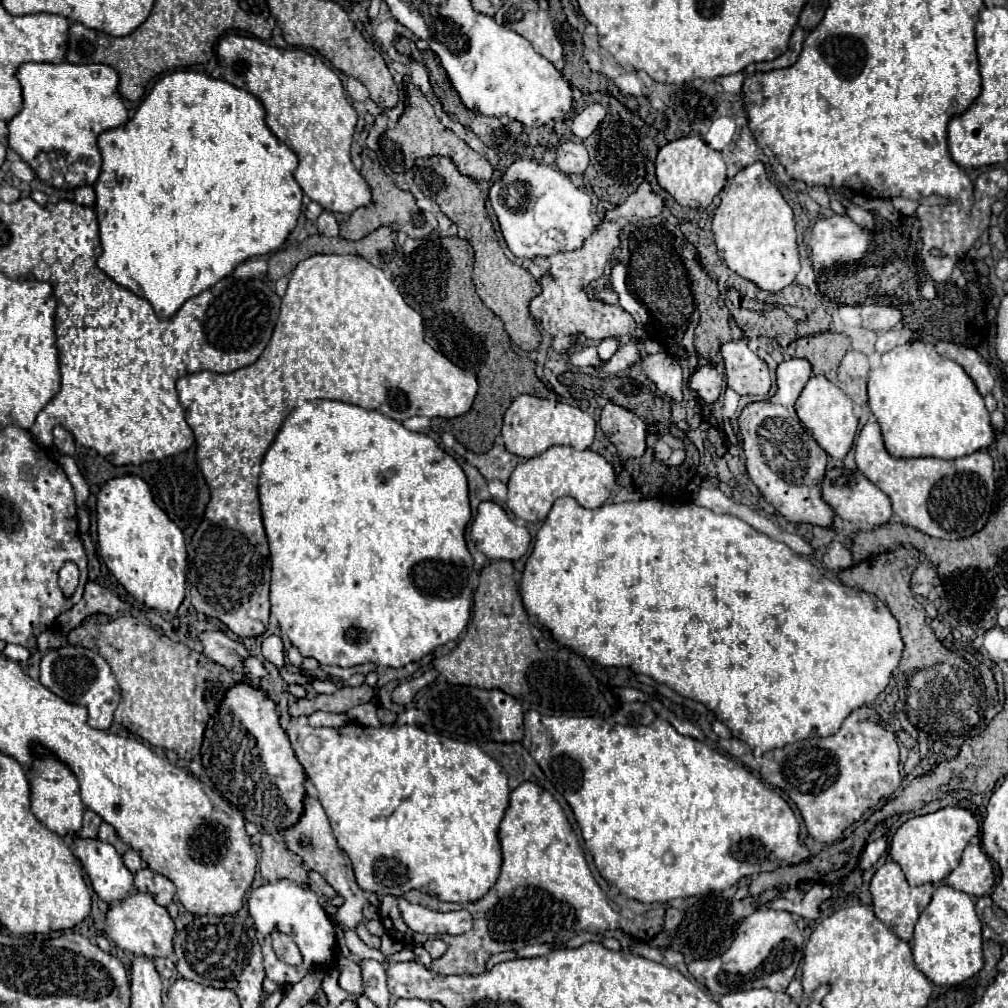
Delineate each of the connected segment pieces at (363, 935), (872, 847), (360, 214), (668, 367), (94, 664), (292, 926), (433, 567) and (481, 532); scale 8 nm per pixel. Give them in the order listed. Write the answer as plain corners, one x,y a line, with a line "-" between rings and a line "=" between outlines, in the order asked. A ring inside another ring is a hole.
363,924
357,928
357,934
359,934
359,938
361,938
367,946
371,946
371,948
379,948
379,946
381,946
381,938
379,938
379,936
369,934
369,932
367,932
367,928
365,928
=
879,838
879,840
875,840
875,842
869,842
869,844
863,848
861,856
859,856
859,868
861,868
861,870
869,870
869,868
879,860
879,856
881,856
885,850
887,850
887,840
885,840
885,838
=
363,150
361,152
361,158
363,158
363,166
361,166
361,176
367,180
369,188
371,188
371,204
369,206
363,206
363,208
357,208
353,214
349,214
339,226
341,226
341,236
347,238
347,240
361,240
365,238
369,232
377,230
379,226
391,226
393,230
403,230
407,232
411,238
425,238
429,236
435,226
437,226
437,220
431,212
423,212
417,208
415,204
415,198
411,192
405,192
405,190
399,190
389,178
387,174
381,170
379,166
379,160
377,156
371,152
371,150
=
648,354
643,358
643,372
673,402
683,400
683,375
679,363
669,354
=
61,646
47,652
41,658
41,678
39,682
51,690
55,696
69,704
79,704
89,710
89,726
107,730
113,722
113,712
119,704
119,684
109,668
109,664
93,650
81,646
=
277,880
277,882
269,882
269,884
263,884
255,890
251,890
247,904
249,904
249,914
255,922
255,928
265,936
265,944
261,948
263,948
265,976
269,980
277,982
279,986
287,986
287,984
293,986
303,980
307,970
311,970
315,966
325,970
335,962
335,950
337,950
335,928
319,904
317,892
313,892
311,888
305,888
291,880
-
273,930
285,932
297,942
297,946
303,954
303,962
299,966
283,964
277,956
273,956
273,948
271,948
271,932
=
339,400
305,402
287,416
261,462
259,498
271,550
271,614
277,618
281,630
303,656
315,658
321,666
347,668
373,662
379,666
383,664
401,668
409,662
421,660
437,646
457,640
465,630
471,616
469,608
473,596
473,586
469,582
473,572
473,558
465,546
465,526
471,520
467,478
461,466
447,452
443,452
431,436
423,432
411,432
403,428
401,422
355,404
=
491,500
477,508
471,524
471,540
489,560
519,560
527,554
531,536
525,526
517,526
507,512

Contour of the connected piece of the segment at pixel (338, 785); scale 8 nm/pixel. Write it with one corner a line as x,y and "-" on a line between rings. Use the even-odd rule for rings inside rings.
307,716
291,718
291,722
287,724
287,734
289,734
289,740
295,748
295,754
301,762
301,766
305,768
305,774
317,788
319,802
327,812
327,818
335,832
335,838
341,844
341,848
347,852
347,856
351,858
357,884
363,890
375,892
377,896
393,894
399,900
403,900
403,892
417,888
431,896
437,896
439,900
461,902
461,904
479,900
485,892
489,892
489,888
495,884
495,880
499,876
499,868
501,868
501,846
497,840
497,828
503,820
505,808
509,806
509,786
507,786
505,770
491,756
487,756
479,746
451,740
451,738
445,738
439,734
429,734
429,732
421,730
419,726
409,726
409,724
403,724
403,726
383,724
379,728
373,728
373,726
361,726
355,722
347,722
339,728
311,728
307,722

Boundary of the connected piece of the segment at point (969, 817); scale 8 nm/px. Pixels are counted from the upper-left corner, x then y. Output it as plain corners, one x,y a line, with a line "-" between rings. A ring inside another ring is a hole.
947,806
937,812
915,816
903,822
891,838
889,854
901,866
911,886
921,886
927,882
939,884
959,864
965,844
973,842
977,836
979,836
979,824
973,818
973,814
959,806

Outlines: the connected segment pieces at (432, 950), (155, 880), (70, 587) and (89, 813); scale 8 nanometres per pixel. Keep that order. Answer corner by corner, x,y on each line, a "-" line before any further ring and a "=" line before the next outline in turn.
441,938
427,940
423,944
423,947
429,952
432,959
437,959
439,956
443,956
445,950
447,950
447,944
445,944
=
143,868
141,872
135,874
135,886
139,892
149,892
155,896
157,904
161,906
167,906
171,904
173,900
173,894
175,894
175,886
169,878
149,870
149,868
=
65,562
65,566
61,568
59,572
59,586
63,588
63,592
67,596
71,596
77,588
77,582
79,582
79,570
73,562
=
85,810
83,814
83,828
79,832
81,838
97,838
97,830
101,824
101,816
97,816
93,810

